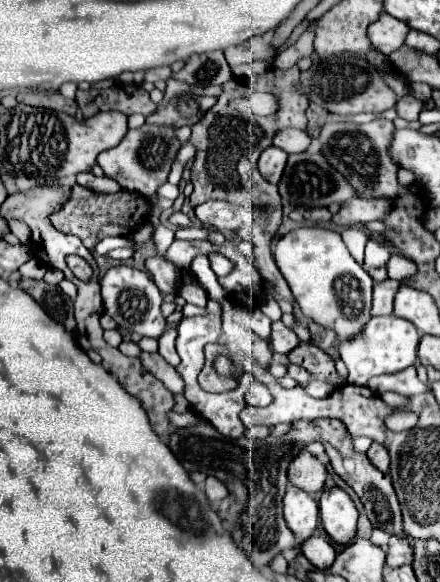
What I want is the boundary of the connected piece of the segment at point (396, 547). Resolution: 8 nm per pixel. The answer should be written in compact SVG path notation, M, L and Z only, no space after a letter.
M391 536L386 549L386 564L388 566L402 566L412 564L413 553L410 542L406 538Z

